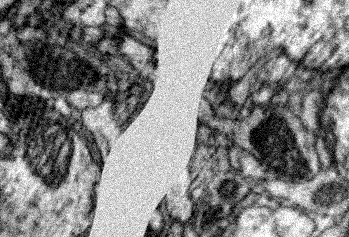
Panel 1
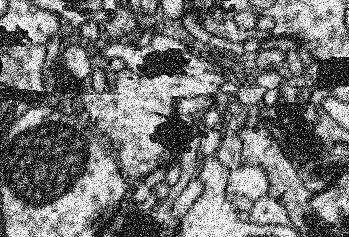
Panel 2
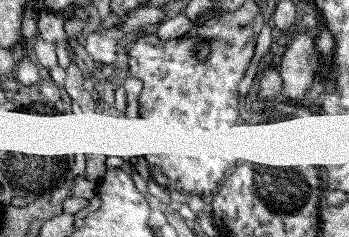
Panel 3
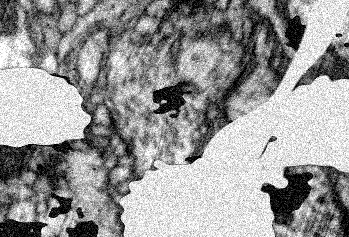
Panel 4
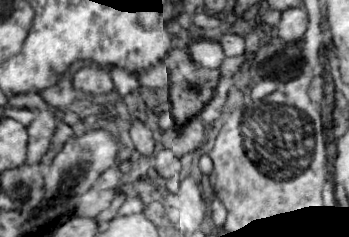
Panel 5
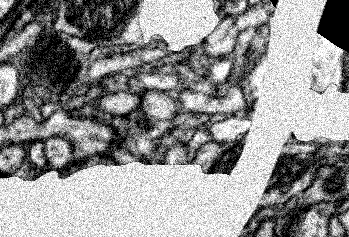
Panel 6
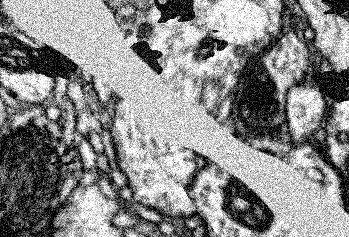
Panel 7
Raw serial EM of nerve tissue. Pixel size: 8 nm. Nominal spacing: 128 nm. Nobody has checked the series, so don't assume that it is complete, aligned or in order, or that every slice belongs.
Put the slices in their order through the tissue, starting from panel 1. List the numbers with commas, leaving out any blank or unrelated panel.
1, 6, 5, 2, 3, 4, 7

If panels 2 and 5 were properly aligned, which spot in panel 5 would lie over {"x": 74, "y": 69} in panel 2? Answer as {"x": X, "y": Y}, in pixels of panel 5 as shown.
{"x": 296, "y": 46}

